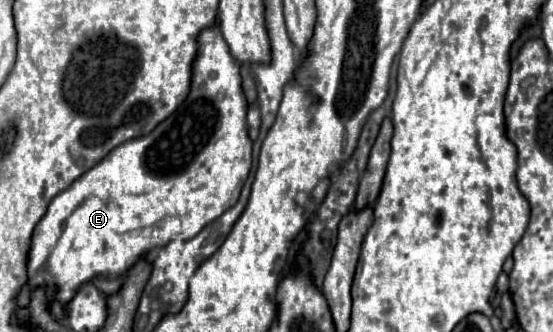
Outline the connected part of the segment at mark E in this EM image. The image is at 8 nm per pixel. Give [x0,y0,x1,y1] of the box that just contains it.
[29,21,251,303]

